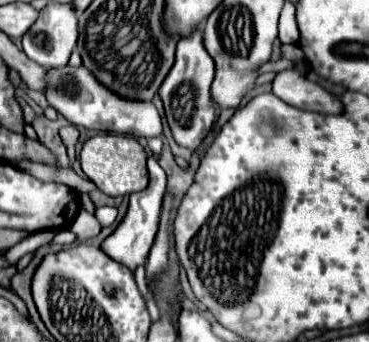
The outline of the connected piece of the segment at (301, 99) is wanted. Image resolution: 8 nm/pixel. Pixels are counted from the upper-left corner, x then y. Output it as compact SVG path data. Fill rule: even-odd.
M298 67L278 71L272 81L272 93L298 109L322 115L342 113L342 101L326 89L322 89L318 83L308 81Z

